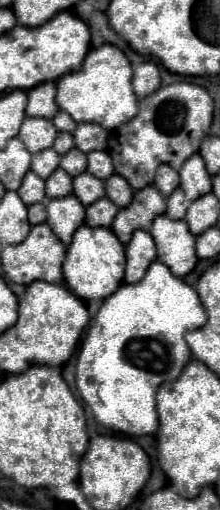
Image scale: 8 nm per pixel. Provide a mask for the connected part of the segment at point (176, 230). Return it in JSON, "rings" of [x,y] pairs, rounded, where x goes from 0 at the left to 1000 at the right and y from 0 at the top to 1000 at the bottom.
{"rings":[[[732,420],[695,431],[686,463],[714,478],[714,510],[732,510],[795,541],[841,541],[895,514],[886,463],[859,455],[841,431],[768,431]]]}

